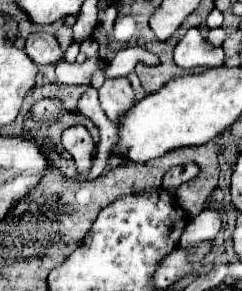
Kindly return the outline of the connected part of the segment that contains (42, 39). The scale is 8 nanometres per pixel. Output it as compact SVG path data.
M46 32L32 34L26 40L26 48L24 50L36 64L56 64L56 62L60 62L64 58L56 36L54 34L46 34Z

